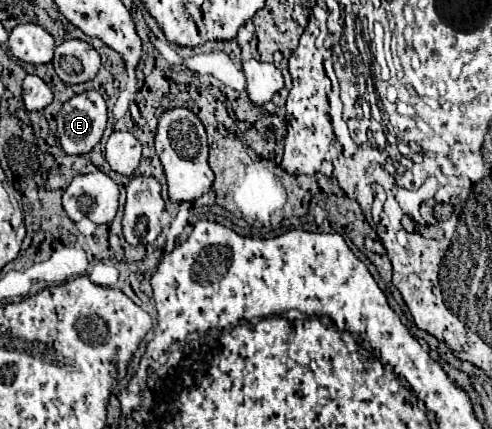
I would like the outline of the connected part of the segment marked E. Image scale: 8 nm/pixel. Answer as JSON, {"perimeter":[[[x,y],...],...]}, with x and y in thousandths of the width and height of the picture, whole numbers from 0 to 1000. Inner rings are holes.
{"perimeter":[[[195,210],[154,219],[126,242],[114,284],[126,350],[146,364],[179,359],[211,312],[220,284],[215,238]]]}

